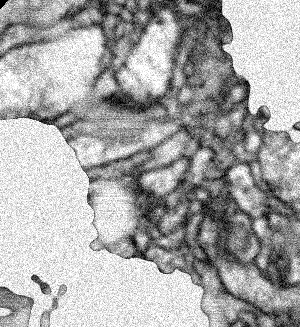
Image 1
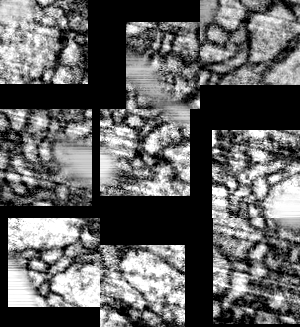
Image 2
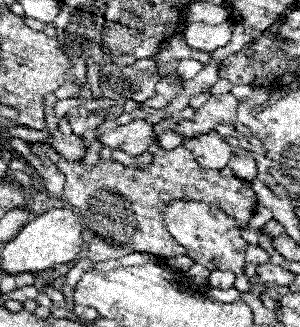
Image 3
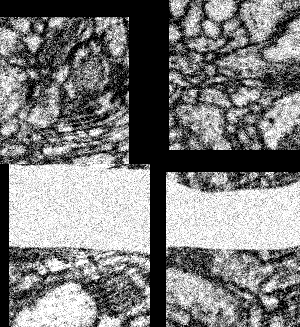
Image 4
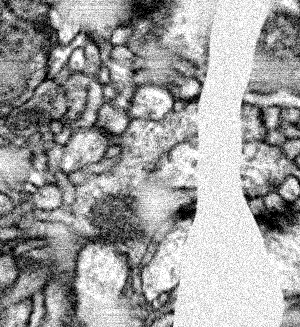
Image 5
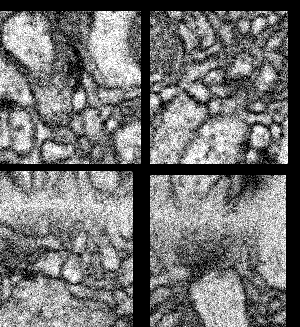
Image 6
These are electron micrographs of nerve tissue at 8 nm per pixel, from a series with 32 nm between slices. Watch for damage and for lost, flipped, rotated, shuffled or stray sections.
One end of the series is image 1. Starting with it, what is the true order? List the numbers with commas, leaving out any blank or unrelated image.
1, 4, 2, 6, 5, 3

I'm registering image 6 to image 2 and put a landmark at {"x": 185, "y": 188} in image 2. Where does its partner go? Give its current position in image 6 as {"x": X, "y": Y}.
{"x": 156, "y": 146}

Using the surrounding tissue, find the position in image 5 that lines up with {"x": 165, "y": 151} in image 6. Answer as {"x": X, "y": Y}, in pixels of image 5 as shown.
{"x": 167, "y": 133}

